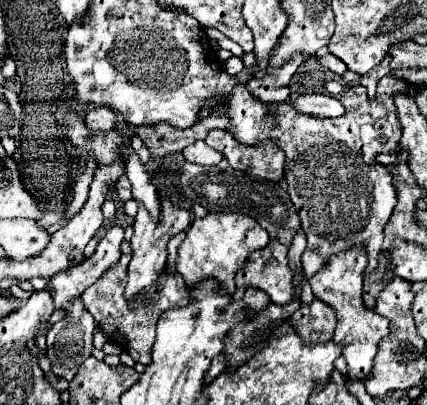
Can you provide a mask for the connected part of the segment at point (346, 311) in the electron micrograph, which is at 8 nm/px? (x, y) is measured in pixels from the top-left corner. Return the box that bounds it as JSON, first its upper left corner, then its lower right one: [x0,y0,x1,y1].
[309,247,389,381]

